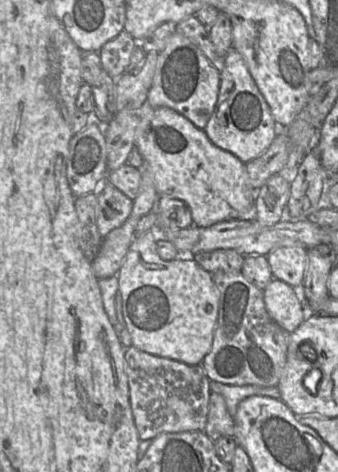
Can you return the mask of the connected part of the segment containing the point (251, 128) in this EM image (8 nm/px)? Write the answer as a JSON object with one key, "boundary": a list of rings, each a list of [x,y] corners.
{"boundary":[[[230,49],[224,57],[218,100],[204,129],[207,137],[215,146],[229,151],[246,164],[268,149],[278,130],[279,127],[272,117],[271,110],[242,55]]]}

